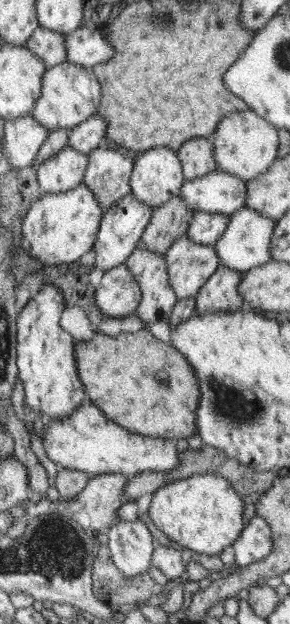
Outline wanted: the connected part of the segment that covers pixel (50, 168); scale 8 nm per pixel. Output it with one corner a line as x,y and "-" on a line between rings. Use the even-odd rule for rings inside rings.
68,144
57,154
43,160
36,169
43,193
61,194
83,183
89,162
88,154
73,150

